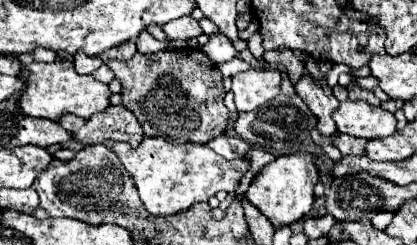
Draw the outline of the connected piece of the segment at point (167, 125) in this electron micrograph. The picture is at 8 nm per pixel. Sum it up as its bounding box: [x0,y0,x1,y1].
[106,48,230,144]

